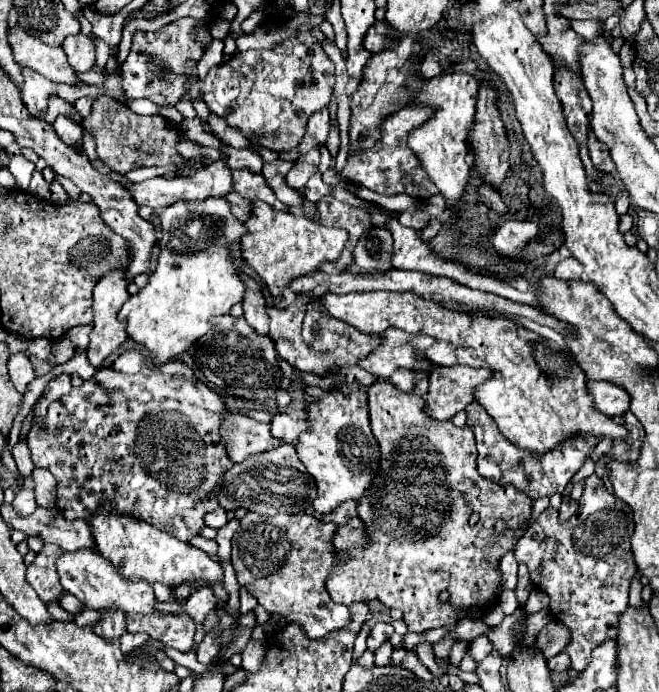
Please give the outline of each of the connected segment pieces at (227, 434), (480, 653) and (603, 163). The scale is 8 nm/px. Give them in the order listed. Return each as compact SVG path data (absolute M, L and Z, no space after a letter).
M231 411L225 413L219 427L219 435L221 441L225 443L227 457L233 463L239 463L253 453L263 453L279 447L281 445L279 439L273 439L269 431L271 431L269 423L259 423L243 413Z
M475 637L471 643L469 643L469 653L475 661L481 661L483 657L487 657L487 653L493 649L491 641L487 637Z
M589 131L589 139L587 139L589 143L587 143L587 147L589 147L589 157L591 157L591 161L593 161L593 167L597 169L597 171L603 171L603 173L611 173L611 171L615 171L615 163L611 161L611 155L609 155L609 151L605 149L605 145Z

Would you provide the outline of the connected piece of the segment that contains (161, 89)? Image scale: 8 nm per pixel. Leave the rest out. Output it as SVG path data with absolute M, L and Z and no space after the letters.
M179 19L179 21L167 23L159 31L135 31L129 57L121 65L125 95L129 99L151 99L155 105L177 105L181 101L181 97L183 97L183 77L189 77L185 62L190 59L198 61L198 58L202 58L206 50L203 44L193 40L195 39L195 29L199 25L203 25L203 21Z

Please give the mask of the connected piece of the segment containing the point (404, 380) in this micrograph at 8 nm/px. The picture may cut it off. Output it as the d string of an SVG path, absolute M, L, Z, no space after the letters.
M397 369L395 375L391 375L387 381L389 381L393 387L399 387L399 389L405 391L405 393L413 393L415 377L417 377L415 371L409 371L409 369Z

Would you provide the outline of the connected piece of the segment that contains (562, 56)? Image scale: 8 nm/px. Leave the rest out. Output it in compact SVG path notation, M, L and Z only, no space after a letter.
M553 13L547 17L547 37L539 41L545 53L555 57L559 63L567 65L569 69L575 69L579 73L579 51L577 47L583 43L583 39L569 27L569 21L559 21Z

